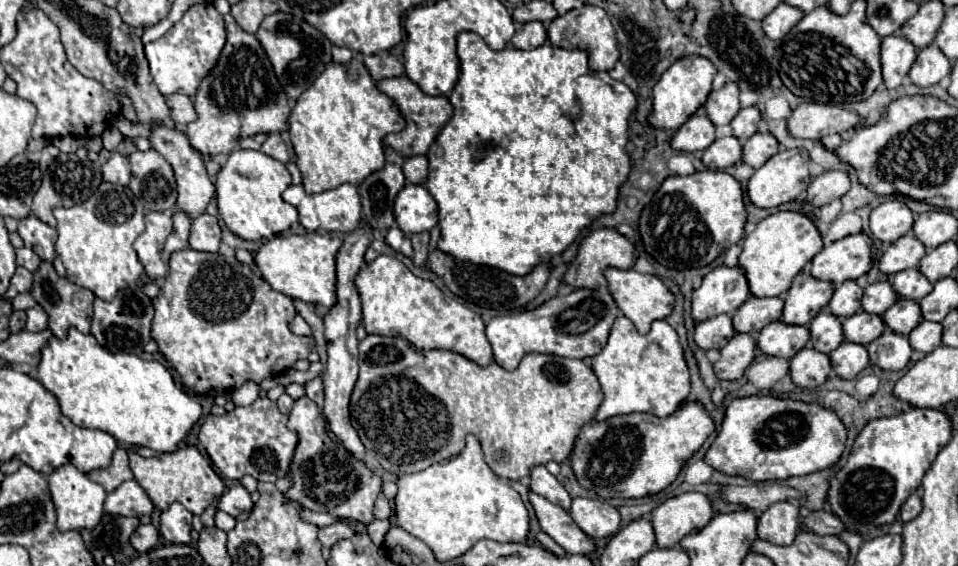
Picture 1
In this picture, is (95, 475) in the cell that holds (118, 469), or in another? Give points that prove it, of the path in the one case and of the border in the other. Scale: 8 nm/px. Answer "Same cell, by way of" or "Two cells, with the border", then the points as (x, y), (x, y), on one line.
Same cell, by way of (108, 479)

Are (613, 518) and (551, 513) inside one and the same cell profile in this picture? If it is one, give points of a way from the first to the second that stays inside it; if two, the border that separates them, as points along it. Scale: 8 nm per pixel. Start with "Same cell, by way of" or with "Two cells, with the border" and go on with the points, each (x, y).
Two cells, with the border (569, 511), (573, 522), (594, 541)

